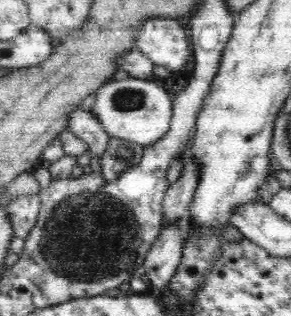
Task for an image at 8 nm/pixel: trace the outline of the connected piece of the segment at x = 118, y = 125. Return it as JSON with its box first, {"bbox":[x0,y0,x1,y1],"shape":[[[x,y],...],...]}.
{"bbox":[90,77,172,147],"shape":[[[129,77],[124,80],[107,81],[98,90],[90,114],[98,120],[106,135],[147,147],[159,139],[164,139],[170,130],[172,97],[169,96],[172,93],[170,88],[165,90],[153,79]]]}

